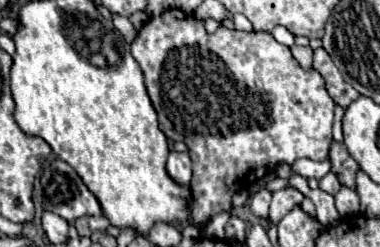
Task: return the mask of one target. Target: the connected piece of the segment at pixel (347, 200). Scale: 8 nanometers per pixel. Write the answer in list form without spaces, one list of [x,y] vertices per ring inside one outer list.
[[[342,187],[342,189],[334,195],[334,199],[336,199],[336,209],[338,209],[338,213],[340,213],[344,219],[354,217],[354,215],[360,213],[358,195],[356,195],[352,189],[348,191],[346,187]]]

